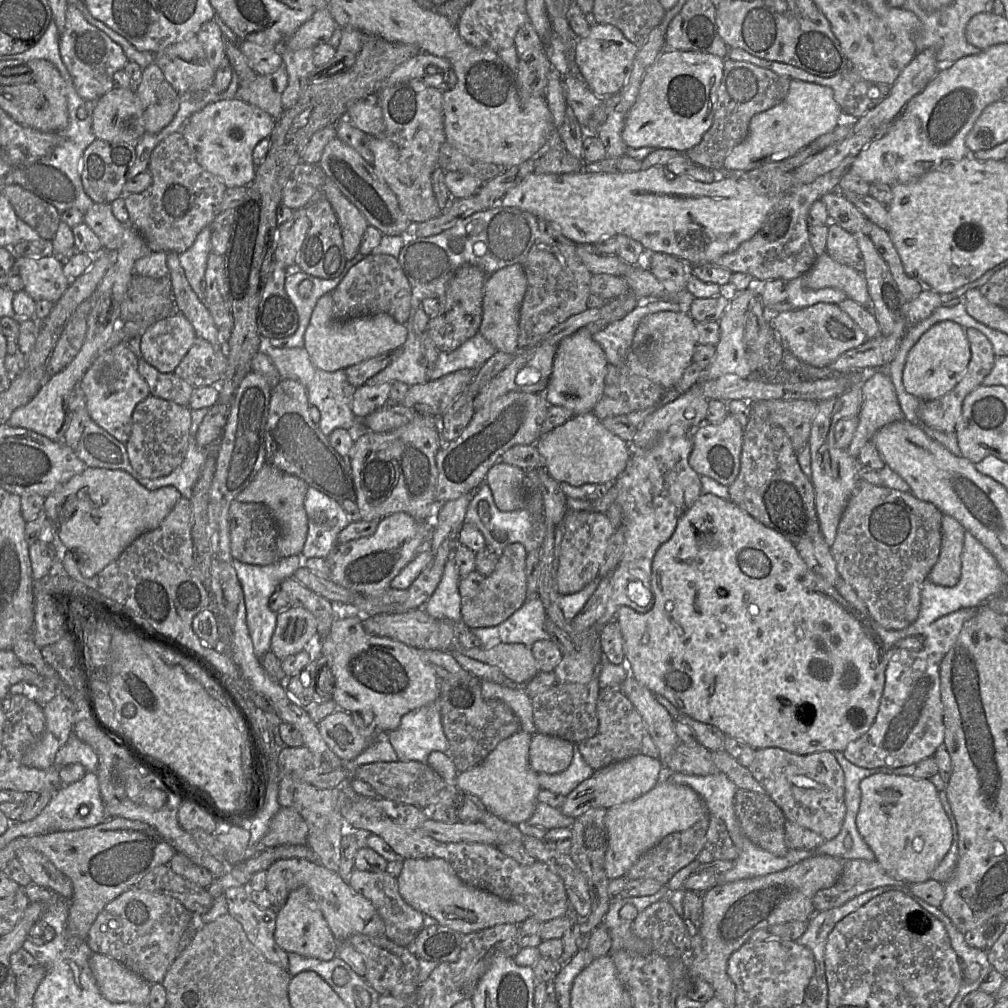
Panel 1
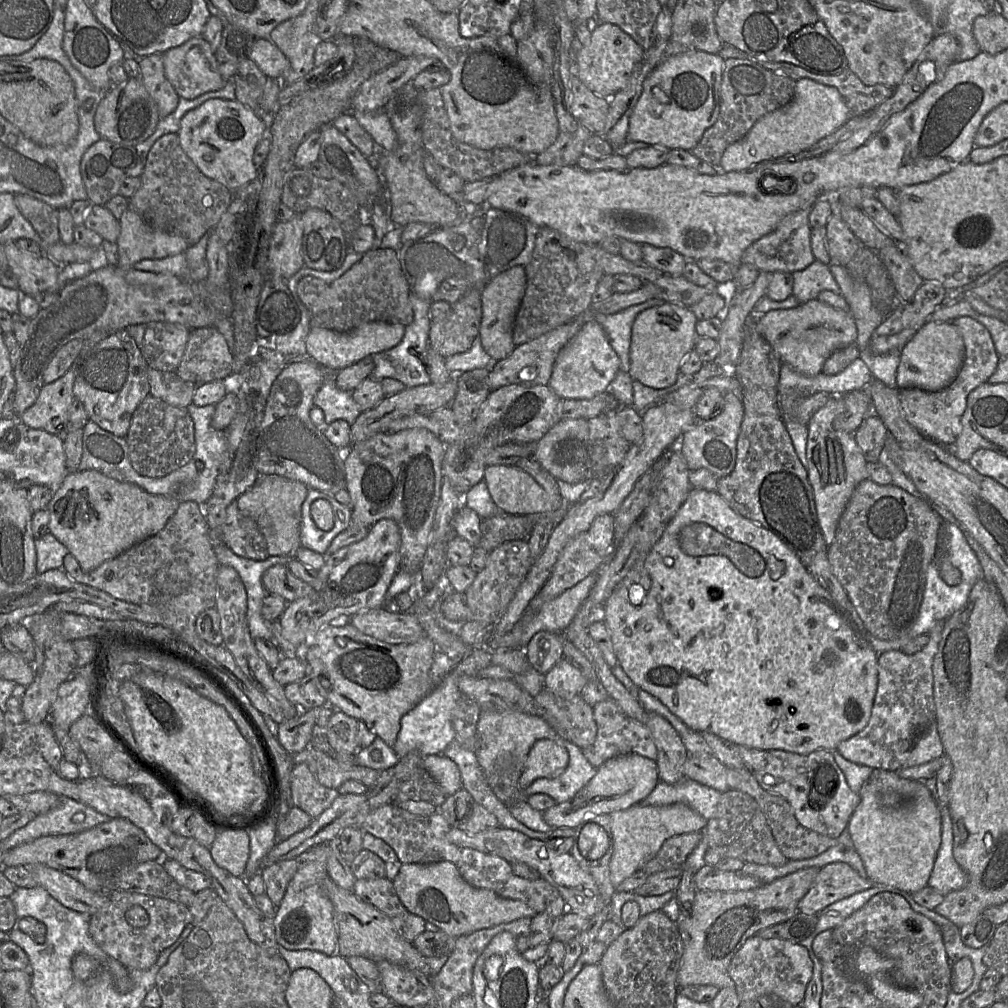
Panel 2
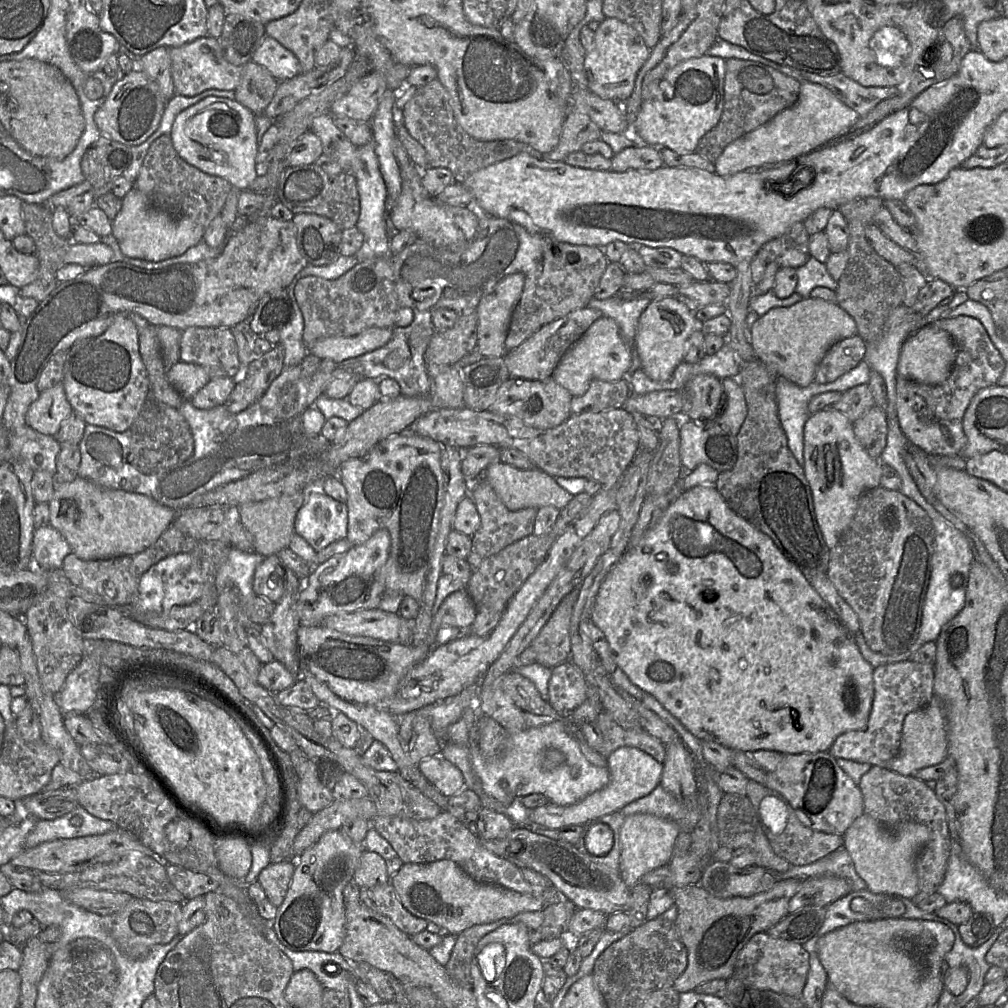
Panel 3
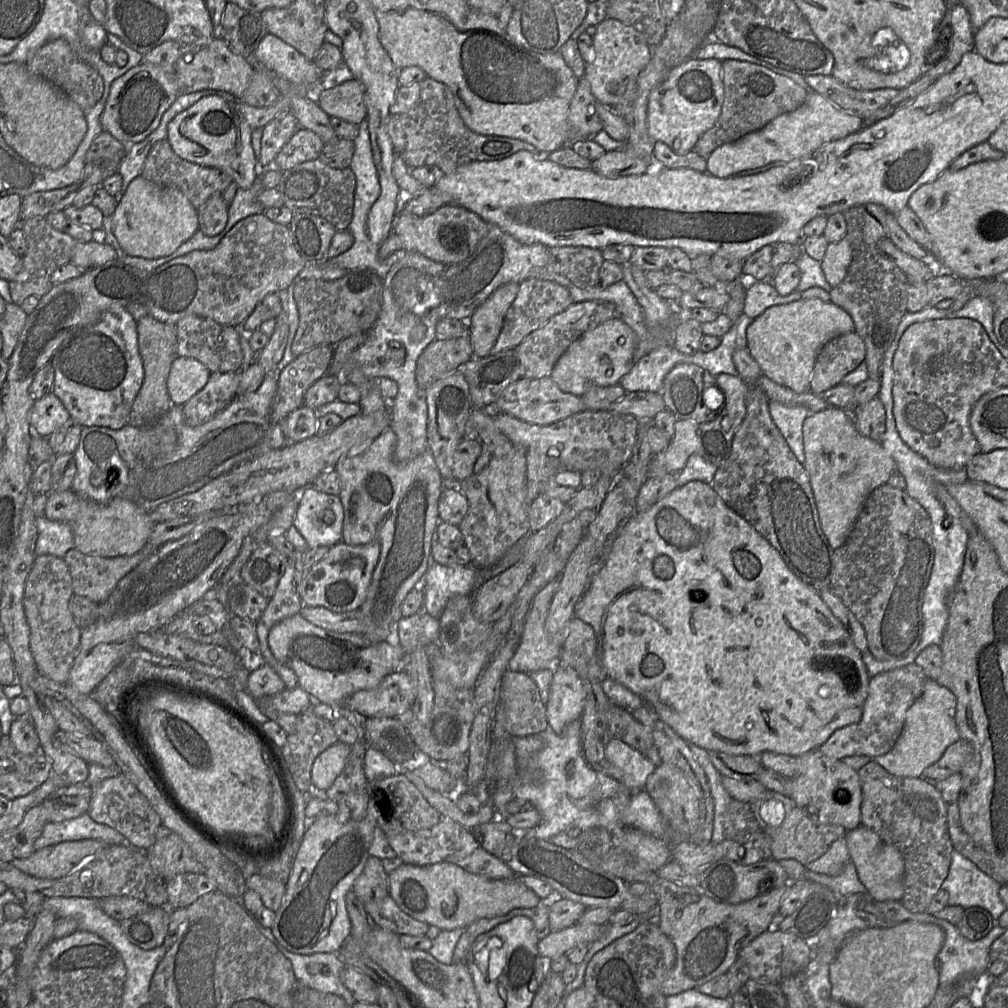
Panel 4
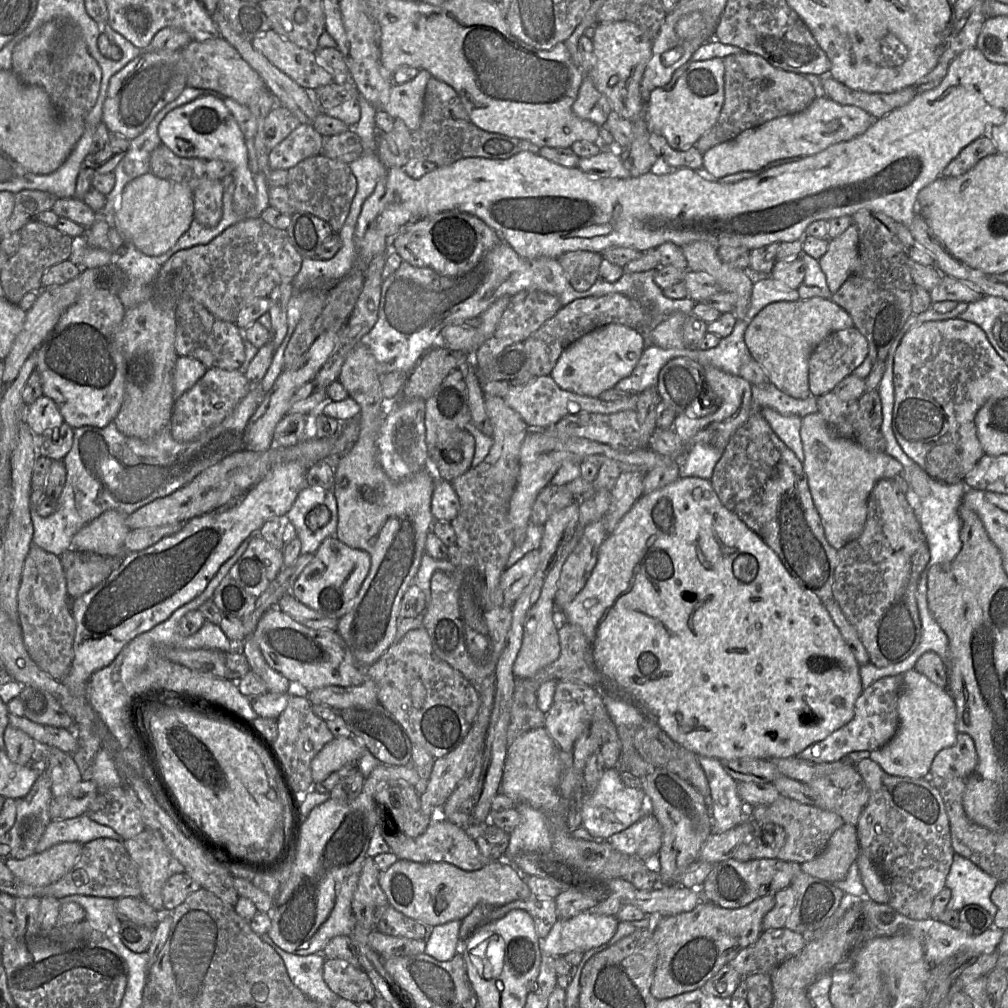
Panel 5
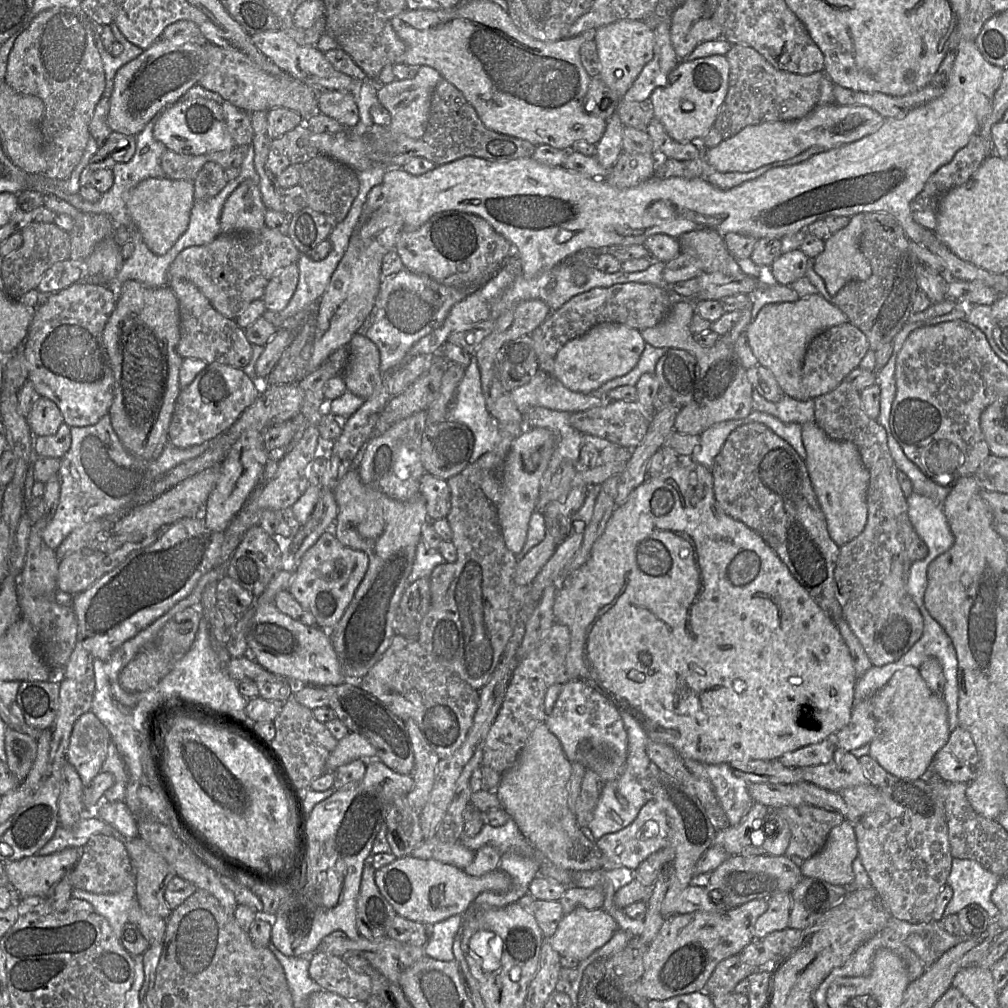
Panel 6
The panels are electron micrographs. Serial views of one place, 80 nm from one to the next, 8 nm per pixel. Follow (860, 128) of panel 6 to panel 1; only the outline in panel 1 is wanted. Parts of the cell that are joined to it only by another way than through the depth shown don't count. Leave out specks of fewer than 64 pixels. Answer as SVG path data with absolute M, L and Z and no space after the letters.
M791 80L788 94L781 103L753 116L748 135L730 151L723 168L726 171L750 171L768 163L782 162L831 132L844 118L830 87Z

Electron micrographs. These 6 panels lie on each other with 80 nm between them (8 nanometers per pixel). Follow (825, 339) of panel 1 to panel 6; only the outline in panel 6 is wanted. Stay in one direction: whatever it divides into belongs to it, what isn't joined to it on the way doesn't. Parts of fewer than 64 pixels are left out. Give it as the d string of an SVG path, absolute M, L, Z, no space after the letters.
M820 293L795 302L769 303L763 306L746 328L748 344L758 365L769 369L783 393L797 400L808 398L802 385L802 365L810 342L821 332L845 322L847 316Z

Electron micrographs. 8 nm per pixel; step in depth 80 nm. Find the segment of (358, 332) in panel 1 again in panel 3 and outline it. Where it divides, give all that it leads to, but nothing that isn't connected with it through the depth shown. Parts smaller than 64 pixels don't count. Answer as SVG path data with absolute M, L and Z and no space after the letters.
M372 327L352 337L320 339L308 348L308 353L321 360L340 362L383 347L391 337L391 328Z

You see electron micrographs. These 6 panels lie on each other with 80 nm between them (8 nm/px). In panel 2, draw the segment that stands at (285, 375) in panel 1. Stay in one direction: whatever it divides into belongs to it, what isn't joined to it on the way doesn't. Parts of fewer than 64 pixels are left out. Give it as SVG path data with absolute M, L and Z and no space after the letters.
M334 378L327 379L321 385L313 403L324 413L322 429L336 420L345 420L351 425L362 413L362 410L352 398L352 392L339 389Z

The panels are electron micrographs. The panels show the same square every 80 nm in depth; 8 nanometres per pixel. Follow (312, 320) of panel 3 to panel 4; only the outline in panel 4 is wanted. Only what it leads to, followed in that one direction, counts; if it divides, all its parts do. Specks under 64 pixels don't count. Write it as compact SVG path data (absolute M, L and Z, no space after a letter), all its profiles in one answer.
M373 269L349 271L334 281L301 280L294 298L299 311L299 327L292 343L295 357L321 345L335 346L341 340L367 333L377 321L383 301L383 279Z

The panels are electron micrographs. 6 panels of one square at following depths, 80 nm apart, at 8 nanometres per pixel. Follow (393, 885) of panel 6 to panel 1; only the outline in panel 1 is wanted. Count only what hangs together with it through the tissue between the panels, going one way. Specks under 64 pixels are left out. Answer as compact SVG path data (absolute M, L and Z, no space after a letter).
M404 859L397 882L406 903L423 915L434 918L439 925L462 935L500 924L521 924L532 917L526 907L464 883L444 859Z

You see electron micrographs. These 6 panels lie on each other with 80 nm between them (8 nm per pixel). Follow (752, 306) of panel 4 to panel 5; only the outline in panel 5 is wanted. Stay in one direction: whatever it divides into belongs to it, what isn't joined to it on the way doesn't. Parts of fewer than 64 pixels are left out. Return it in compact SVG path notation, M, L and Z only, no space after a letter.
M770 276L753 282L751 301L746 313L747 320L752 320L766 305L779 301L796 301L800 299L796 289L791 289Z

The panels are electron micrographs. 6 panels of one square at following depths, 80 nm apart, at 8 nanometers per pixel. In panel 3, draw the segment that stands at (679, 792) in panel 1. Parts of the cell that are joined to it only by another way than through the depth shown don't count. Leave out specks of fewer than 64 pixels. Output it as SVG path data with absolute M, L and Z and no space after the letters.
M633 814L625 817L620 828L619 863L619 874L624 883L631 888L646 873L669 864L675 840L680 833L674 822L651 814Z

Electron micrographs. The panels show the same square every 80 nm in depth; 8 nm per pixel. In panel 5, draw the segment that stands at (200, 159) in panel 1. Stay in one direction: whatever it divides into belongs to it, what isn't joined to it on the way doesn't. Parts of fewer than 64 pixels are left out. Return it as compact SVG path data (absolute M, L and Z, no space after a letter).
M212 95L199 97L170 111L158 126L161 142L183 158L203 158L230 162L236 183L233 210L246 219L256 201L257 189L249 168L248 150L244 135L224 102Z

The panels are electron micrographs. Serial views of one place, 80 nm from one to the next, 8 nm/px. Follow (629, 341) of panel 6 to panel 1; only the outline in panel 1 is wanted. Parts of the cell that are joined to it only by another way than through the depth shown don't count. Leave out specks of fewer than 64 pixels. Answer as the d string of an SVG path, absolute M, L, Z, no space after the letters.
M583 327L570 336L565 337L558 345L554 357L552 374L544 398L550 406L561 406L569 410L573 416L593 412L596 404L601 398L605 388L605 377L607 374L608 360L600 345L594 341L593 334L588 328Z

